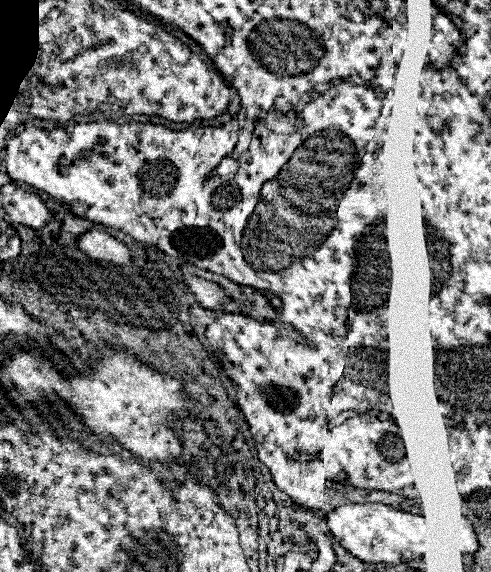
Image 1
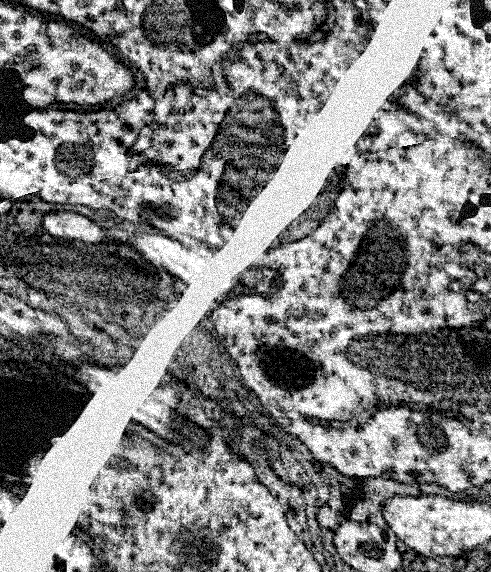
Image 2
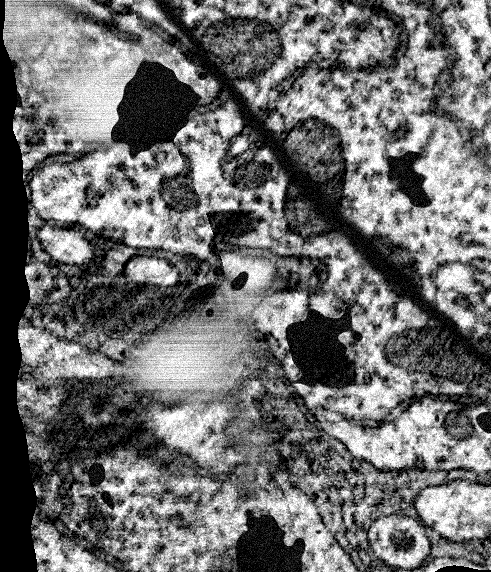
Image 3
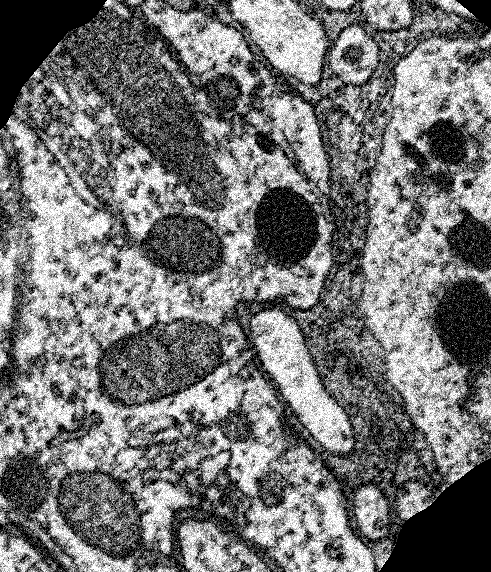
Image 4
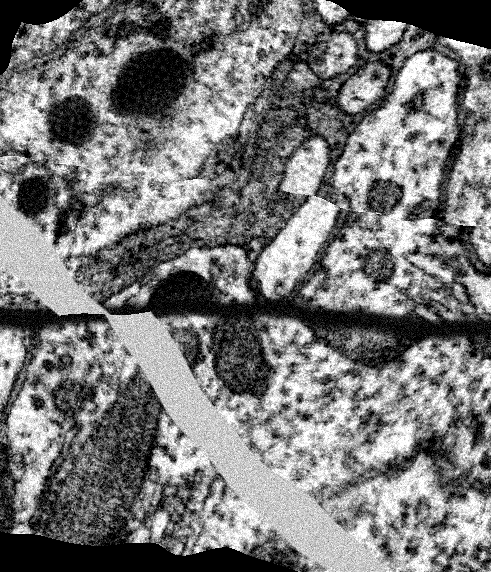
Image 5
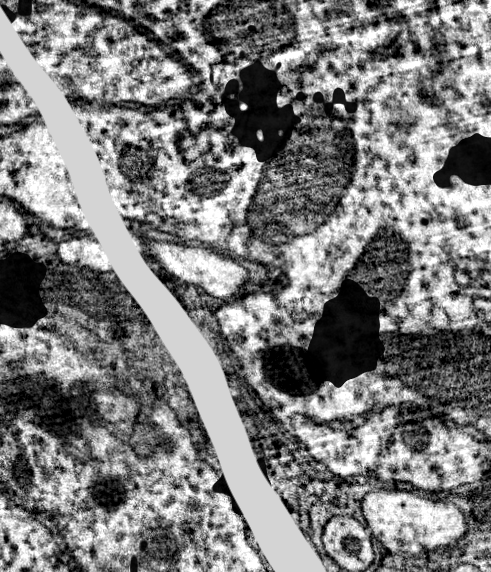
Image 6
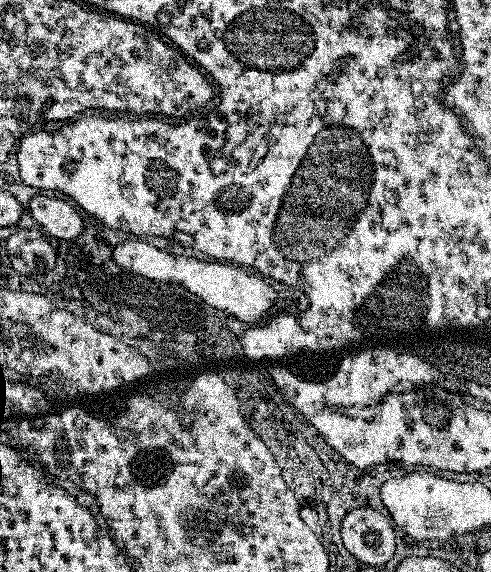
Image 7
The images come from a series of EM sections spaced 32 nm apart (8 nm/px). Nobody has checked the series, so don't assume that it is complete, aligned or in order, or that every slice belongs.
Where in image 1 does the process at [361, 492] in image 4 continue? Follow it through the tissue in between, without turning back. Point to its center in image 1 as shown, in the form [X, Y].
[23, 208]

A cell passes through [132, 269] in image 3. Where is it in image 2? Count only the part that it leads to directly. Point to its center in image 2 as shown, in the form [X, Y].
[66, 226]

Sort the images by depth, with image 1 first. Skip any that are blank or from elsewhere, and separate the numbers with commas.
1, 3, 2, 6, 7, 5, 4

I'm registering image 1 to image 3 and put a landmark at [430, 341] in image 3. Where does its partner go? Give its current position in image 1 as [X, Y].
[383, 360]

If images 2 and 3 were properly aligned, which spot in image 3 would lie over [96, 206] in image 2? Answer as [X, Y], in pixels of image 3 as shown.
[176, 248]

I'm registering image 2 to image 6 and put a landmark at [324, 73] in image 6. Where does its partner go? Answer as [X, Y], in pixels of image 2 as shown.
[252, 63]

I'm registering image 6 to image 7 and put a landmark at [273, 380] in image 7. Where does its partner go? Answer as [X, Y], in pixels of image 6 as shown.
[255, 395]

